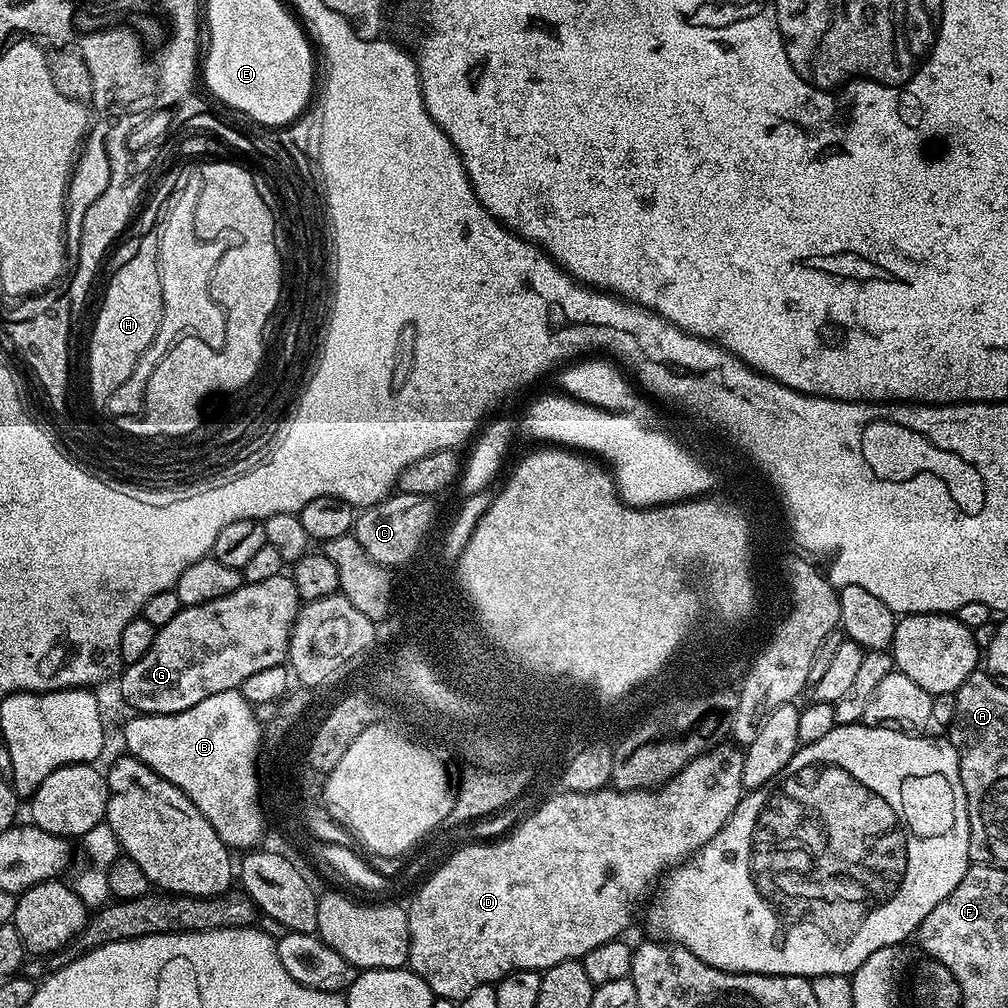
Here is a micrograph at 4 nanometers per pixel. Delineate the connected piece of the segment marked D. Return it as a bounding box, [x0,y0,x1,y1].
[407,744,745,1000]

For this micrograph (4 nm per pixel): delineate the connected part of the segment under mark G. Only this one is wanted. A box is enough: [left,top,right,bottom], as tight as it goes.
[119,574,301,716]

